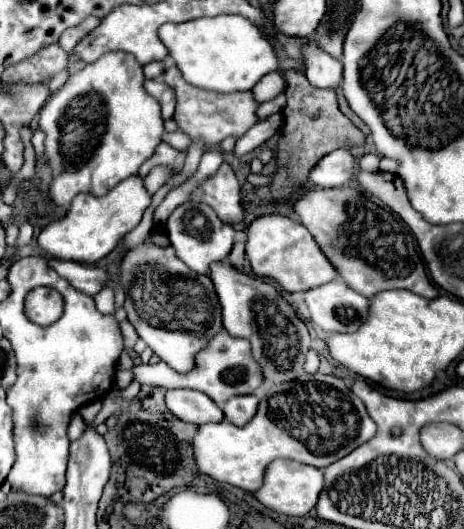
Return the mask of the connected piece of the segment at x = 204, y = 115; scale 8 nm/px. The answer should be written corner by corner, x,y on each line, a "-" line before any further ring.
167,67
163,81
169,83
169,87
177,89
177,125
183,129
191,139
203,139
205,147
219,145
225,137
243,137
243,135
258,122
256,111
259,104
255,103
252,91
239,91
233,93
213,93
213,91
195,91
195,87
189,87
185,79
181,77
181,71
177,67

